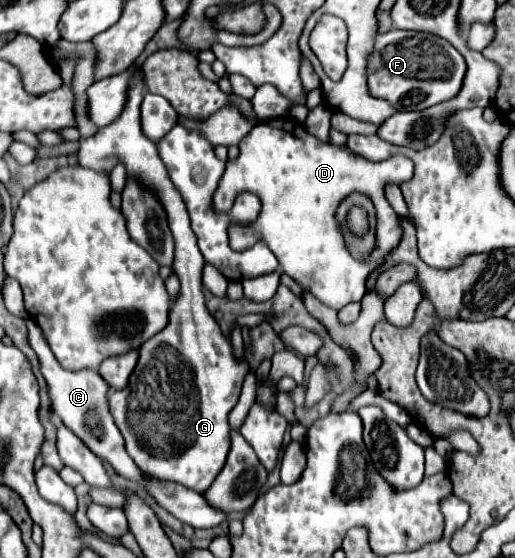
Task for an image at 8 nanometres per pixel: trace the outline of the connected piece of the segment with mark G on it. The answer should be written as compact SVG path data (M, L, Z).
M132 73L124 111L108 127L100 127L92 137L80 143L78 163L104 173L110 173L116 163L122 163L128 177L136 179L160 199L176 243L172 269L180 279L180 295L172 301L168 325L140 347L140 359L130 375L128 387L108 395L108 409L126 441L126 451L144 475L178 481L202 493L224 467L230 449L228 413L240 397L250 365L234 355L230 341L204 305L200 281L204 257L196 245L196 235L190 229L190 219L180 193L174 189L164 163L160 163L156 145L142 133L142 97L142 77Z

